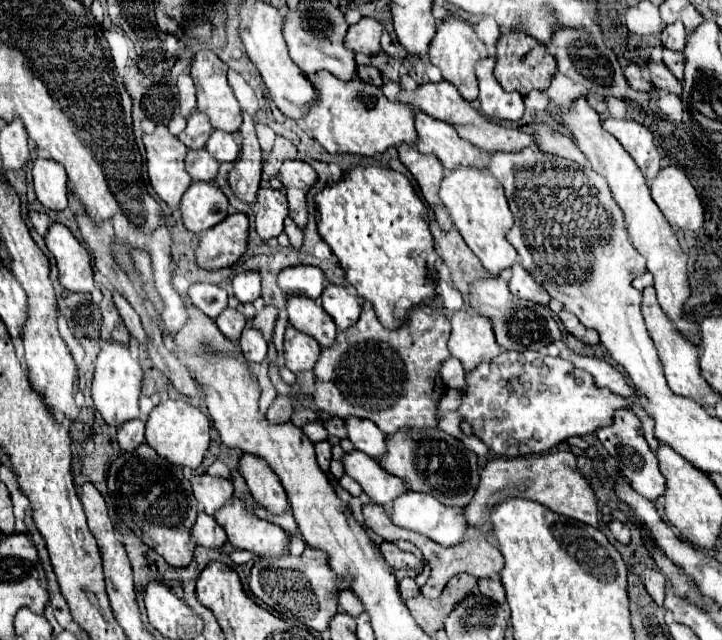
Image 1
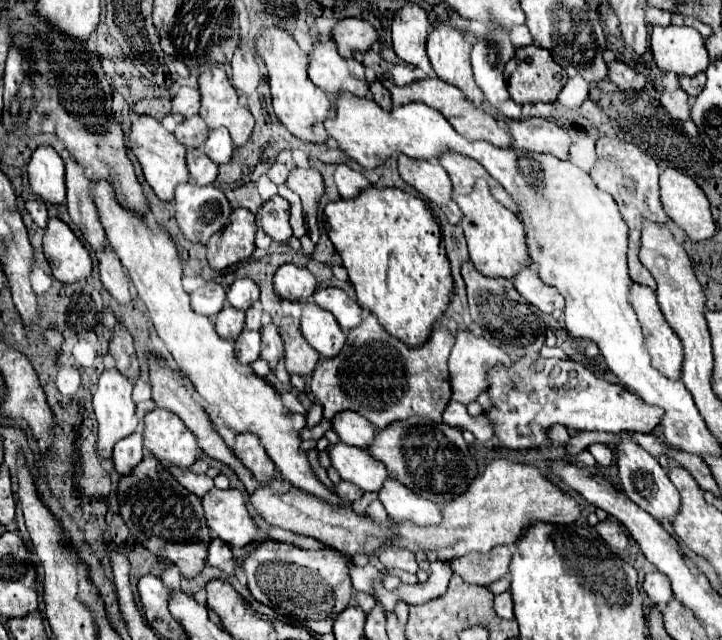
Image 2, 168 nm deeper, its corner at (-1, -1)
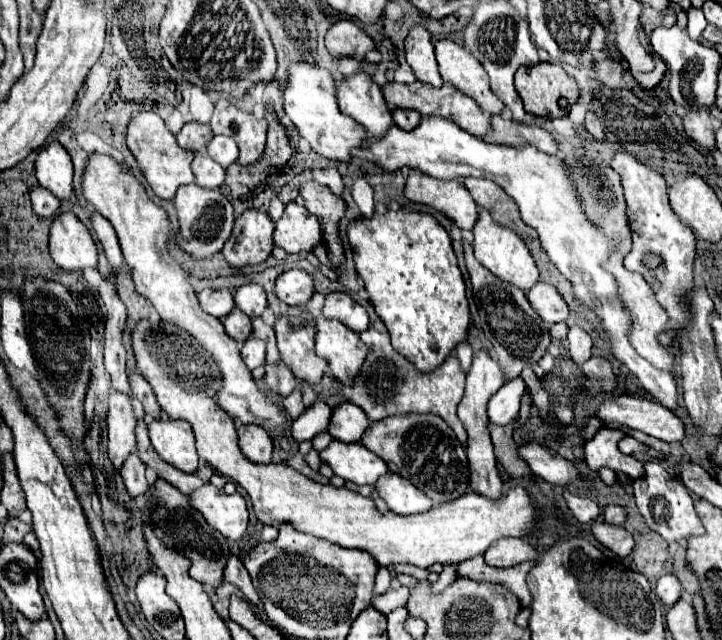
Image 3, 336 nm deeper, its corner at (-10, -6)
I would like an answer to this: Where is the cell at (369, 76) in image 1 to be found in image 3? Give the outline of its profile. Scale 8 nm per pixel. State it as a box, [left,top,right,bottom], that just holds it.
[392,109,420,129]

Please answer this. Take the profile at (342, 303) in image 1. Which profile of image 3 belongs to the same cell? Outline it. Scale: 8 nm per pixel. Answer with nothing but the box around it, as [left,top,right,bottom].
[322,293,368,333]

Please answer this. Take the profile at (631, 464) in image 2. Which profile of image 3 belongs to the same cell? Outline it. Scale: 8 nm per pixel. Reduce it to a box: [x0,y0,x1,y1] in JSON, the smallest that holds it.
[634,459,704,543]

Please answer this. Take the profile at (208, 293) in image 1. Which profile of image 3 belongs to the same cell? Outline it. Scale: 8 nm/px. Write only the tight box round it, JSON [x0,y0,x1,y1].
[198,289,234,319]

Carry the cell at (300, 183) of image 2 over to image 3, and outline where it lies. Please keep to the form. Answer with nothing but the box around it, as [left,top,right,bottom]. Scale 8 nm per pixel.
[300,181,346,267]

